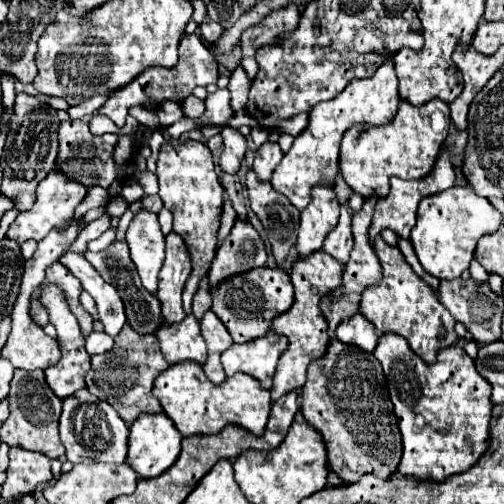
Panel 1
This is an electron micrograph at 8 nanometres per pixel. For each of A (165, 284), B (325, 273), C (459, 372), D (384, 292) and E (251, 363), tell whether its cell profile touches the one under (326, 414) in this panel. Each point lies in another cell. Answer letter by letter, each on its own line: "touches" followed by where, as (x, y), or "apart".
A: apart
B: touches (311, 360)
C: touches (393, 408)
D: apart
E: apart

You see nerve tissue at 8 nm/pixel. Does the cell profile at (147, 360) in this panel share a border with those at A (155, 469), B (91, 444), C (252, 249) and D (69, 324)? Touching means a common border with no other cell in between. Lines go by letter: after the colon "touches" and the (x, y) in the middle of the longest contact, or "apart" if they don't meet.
A: touches (142, 413)
B: touches (109, 403)
C: apart
D: touches (87, 372)

